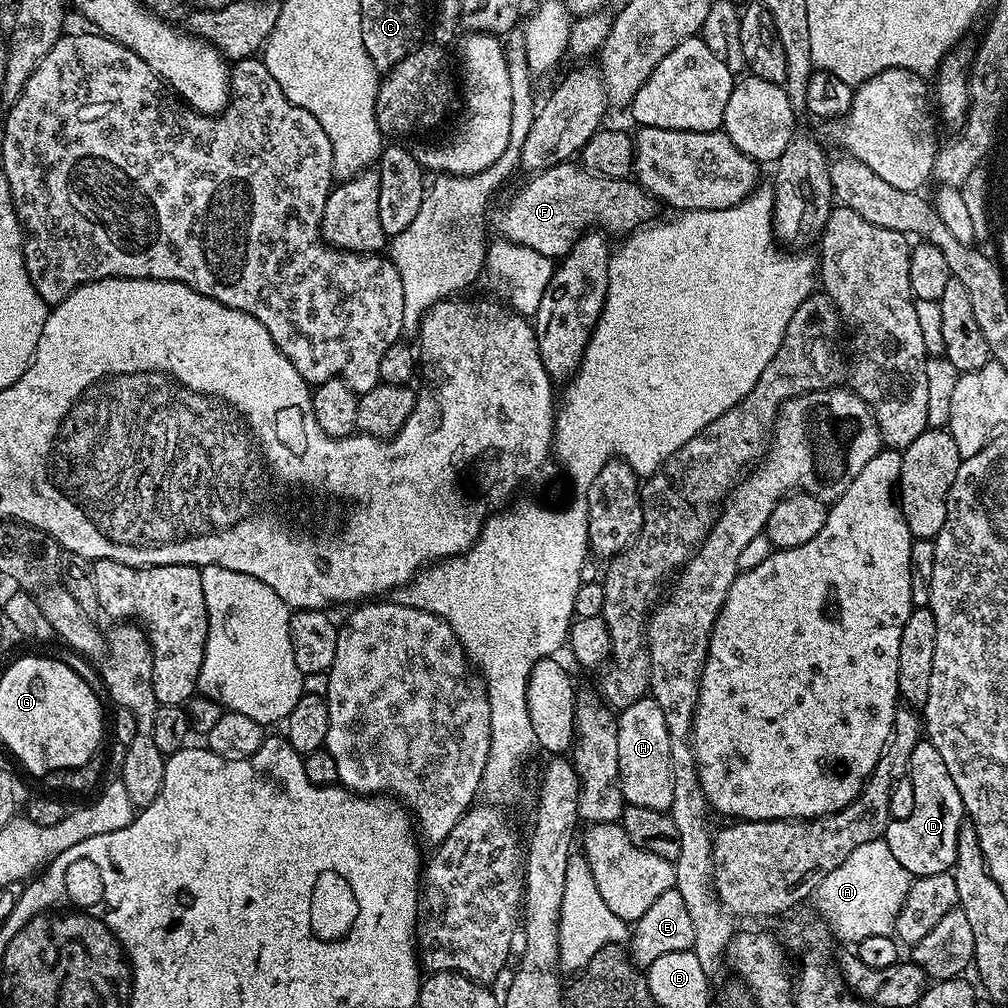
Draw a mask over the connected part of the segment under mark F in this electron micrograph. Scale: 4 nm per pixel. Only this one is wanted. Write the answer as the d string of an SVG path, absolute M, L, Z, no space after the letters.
M576 162L556 164L531 178L501 214L499 235L549 258L562 258L576 239L589 230L624 238L655 217L655 199L632 178L603 176Z

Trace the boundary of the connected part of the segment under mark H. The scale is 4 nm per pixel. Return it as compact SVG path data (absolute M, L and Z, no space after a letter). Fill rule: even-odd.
M651 695L619 709L616 721L618 730L618 774L620 789L625 801L634 806L668 812L674 798L674 778L670 758L670 734L666 730L666 713Z

